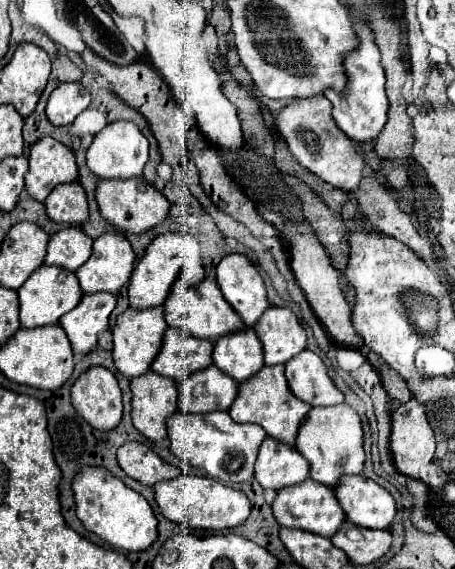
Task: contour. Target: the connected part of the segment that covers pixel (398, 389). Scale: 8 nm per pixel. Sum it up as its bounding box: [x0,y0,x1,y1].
[367,352,411,404]

